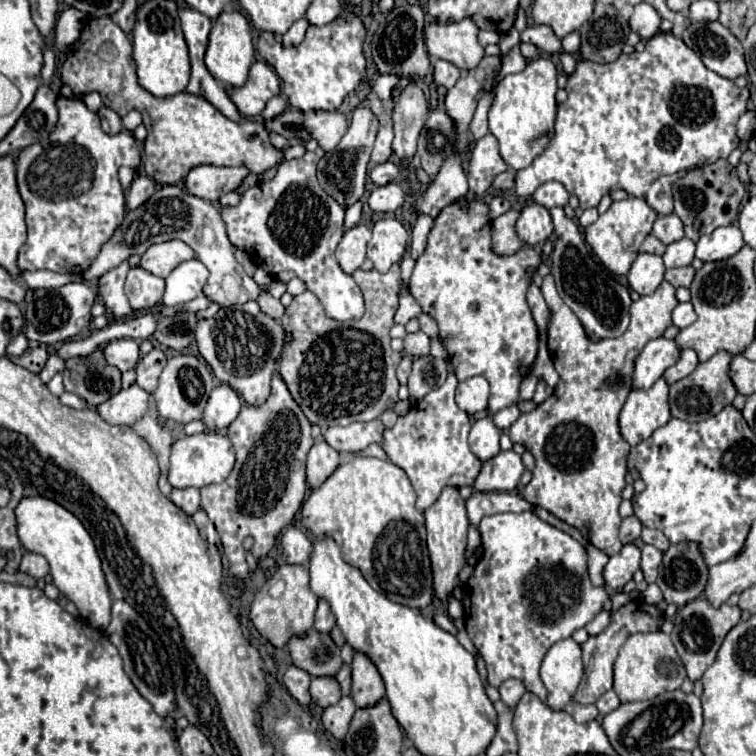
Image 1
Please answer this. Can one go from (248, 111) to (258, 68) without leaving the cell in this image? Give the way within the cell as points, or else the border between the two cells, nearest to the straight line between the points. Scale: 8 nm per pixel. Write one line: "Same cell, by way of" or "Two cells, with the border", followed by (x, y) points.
Same cell, by way of (250, 101)

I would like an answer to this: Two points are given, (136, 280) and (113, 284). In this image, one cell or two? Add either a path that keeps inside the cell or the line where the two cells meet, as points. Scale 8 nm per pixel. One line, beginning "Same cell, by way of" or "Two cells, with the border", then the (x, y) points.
Two cells, with the border (130, 267), (124, 284), (124, 292), (127, 296), (127, 299), (129, 300), (129, 305), (131, 305), (131, 309), (133, 309), (135, 313)

